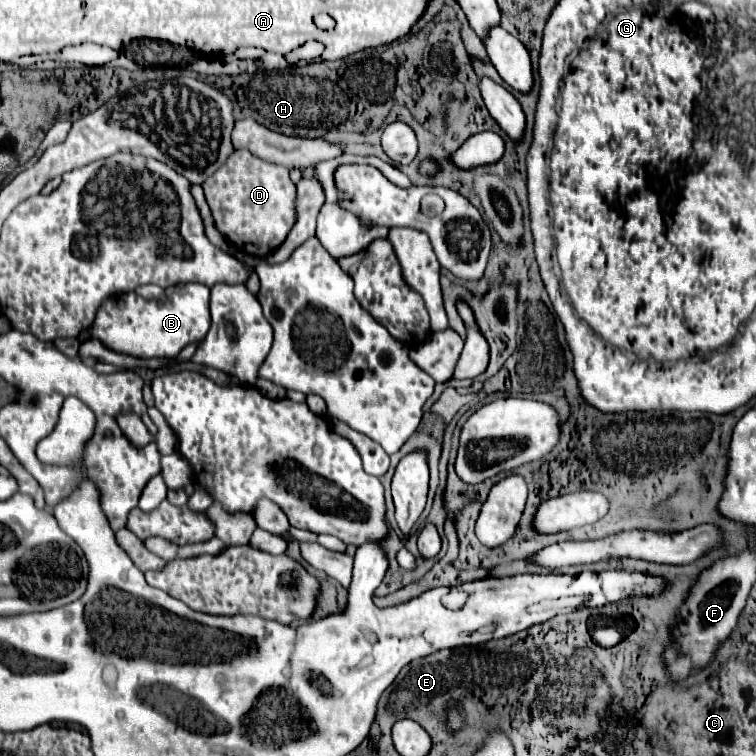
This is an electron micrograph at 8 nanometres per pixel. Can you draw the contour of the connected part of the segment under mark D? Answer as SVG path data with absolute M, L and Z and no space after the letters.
M235 150L227 162L203 184L205 200L211 208L215 228L241 252L265 258L277 250L297 222L297 190L289 178L289 168L263 162L249 150Z

